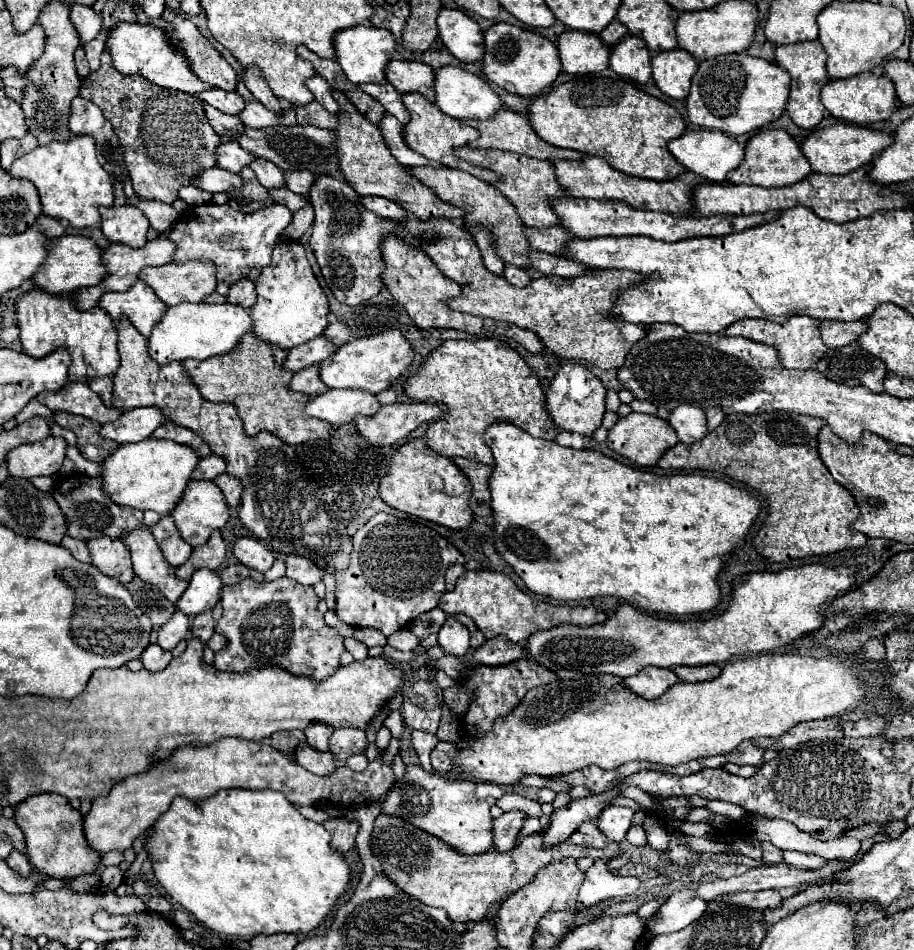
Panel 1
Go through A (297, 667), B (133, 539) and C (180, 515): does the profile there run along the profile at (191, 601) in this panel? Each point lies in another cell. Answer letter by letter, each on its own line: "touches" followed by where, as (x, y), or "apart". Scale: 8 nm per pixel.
A: touches (220, 593)
B: touches (183, 593)
C: apart

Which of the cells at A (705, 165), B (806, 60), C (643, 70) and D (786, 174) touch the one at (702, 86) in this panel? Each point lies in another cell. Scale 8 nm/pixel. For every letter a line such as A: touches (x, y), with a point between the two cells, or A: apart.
A: touches (718, 131)
B: touches (790, 82)
C: apart
D: touches (760, 129)

